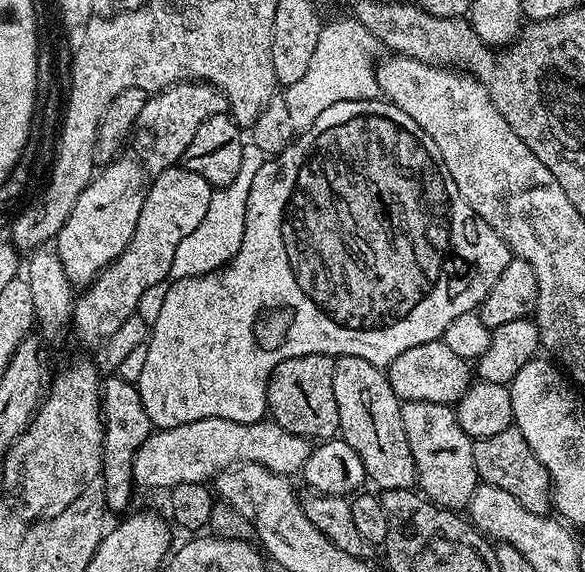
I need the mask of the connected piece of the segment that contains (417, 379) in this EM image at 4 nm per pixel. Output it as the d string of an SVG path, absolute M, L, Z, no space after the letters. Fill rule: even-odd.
M442 339L413 346L413 350L405 350L405 354L399 354L385 371L388 382L403 402L416 400L454 406L473 383L472 365L463 360L461 354L453 354L453 350L449 350Z

